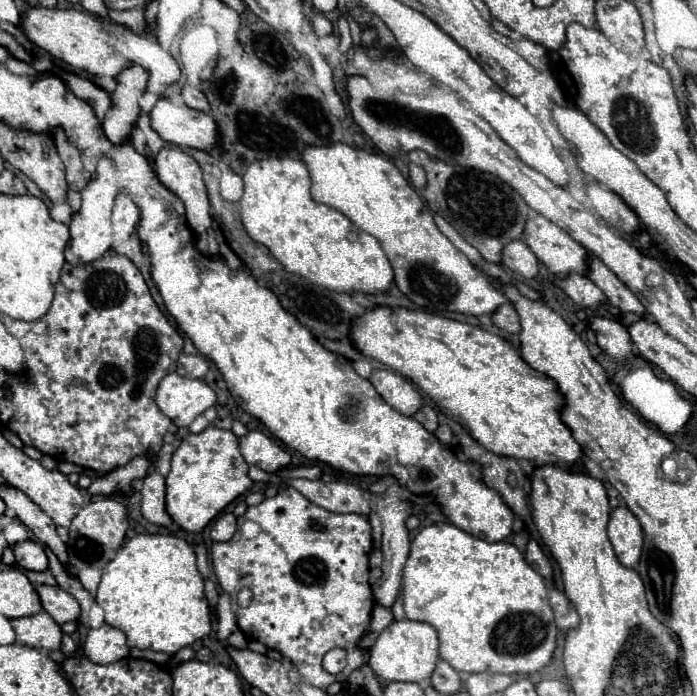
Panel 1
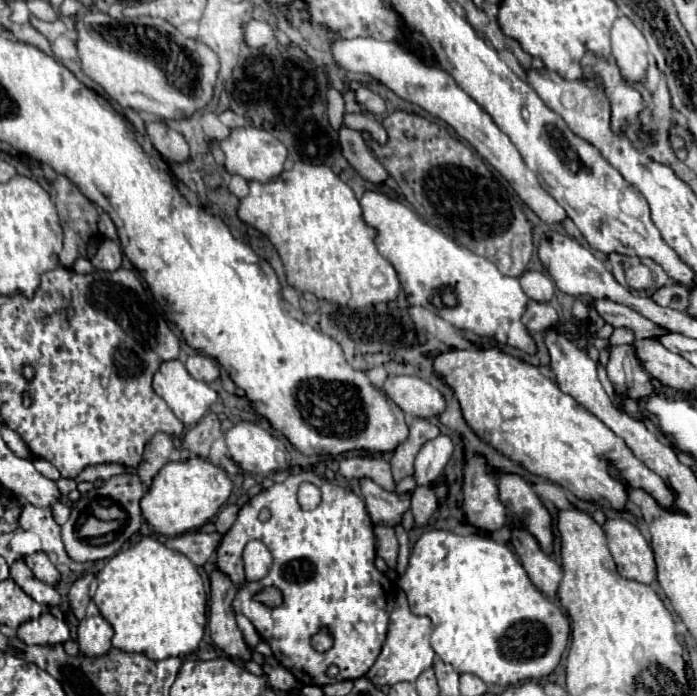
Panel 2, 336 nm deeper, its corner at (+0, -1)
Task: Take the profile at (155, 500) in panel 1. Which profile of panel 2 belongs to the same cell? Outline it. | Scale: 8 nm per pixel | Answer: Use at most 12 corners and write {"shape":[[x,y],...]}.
{"shape":[[156,433],[144,451],[138,477],[146,487],[168,463],[172,437]]}

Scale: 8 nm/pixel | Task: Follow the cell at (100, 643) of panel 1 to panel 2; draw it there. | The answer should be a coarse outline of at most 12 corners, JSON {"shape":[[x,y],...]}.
{"shape":[[102,617],[78,625],[78,645],[86,657],[112,649],[112,625]]}

